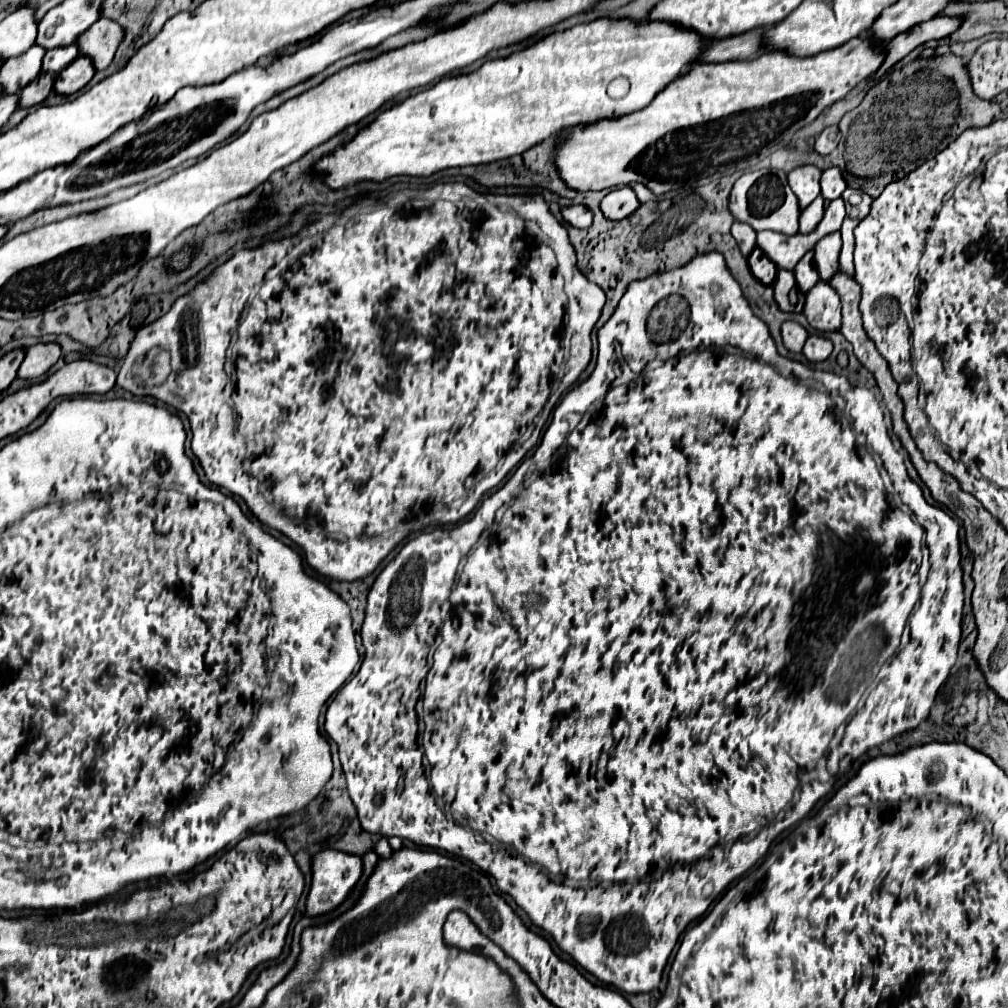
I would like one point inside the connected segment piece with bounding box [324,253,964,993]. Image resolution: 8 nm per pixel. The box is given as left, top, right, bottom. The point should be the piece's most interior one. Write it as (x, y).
(614, 725)

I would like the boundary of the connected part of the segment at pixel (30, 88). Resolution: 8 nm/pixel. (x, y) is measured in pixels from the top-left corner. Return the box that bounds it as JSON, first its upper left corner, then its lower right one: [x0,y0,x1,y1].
[20,71,56,109]

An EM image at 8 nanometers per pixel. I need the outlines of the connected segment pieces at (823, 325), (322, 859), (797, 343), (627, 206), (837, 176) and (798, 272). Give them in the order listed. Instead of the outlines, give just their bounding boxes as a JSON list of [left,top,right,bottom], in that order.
[[804,281,840,331],[306,849,362,917],[782,321,808,353],[600,187,640,221],[822,169,846,201],[794,253,818,293]]

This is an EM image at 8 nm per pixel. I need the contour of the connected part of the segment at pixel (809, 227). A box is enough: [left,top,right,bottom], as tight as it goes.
[798,197,824,235]

